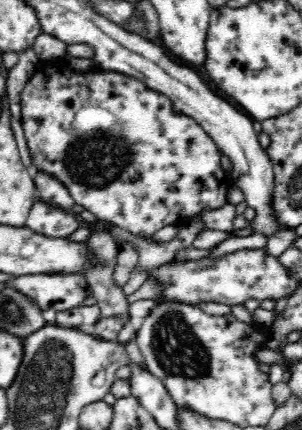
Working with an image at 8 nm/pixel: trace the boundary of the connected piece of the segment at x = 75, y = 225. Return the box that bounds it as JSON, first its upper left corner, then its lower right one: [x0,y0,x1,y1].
[26,199,79,238]

